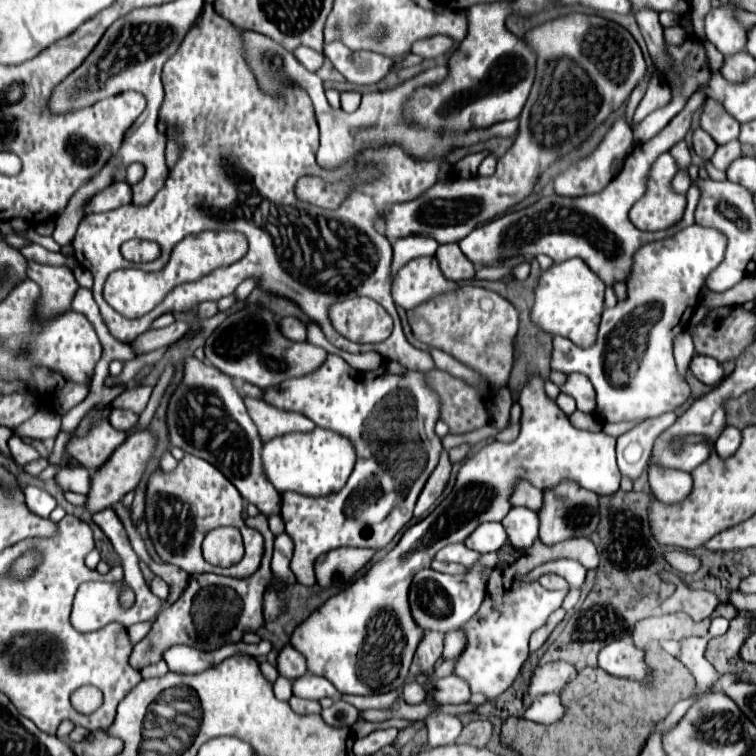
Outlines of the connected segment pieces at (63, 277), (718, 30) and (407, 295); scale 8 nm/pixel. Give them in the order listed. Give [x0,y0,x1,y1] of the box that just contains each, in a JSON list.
[[28,261,78,319],[704,3,746,55],[392,257,456,309]]

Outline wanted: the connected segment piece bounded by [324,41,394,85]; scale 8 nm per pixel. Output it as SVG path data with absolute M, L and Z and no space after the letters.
M340 41L324 45L324 55L350 83L362 83L362 85L378 83L394 67L394 61L380 53L350 51Z

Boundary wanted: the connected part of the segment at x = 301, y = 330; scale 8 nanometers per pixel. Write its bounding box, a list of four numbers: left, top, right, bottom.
[280,317,306,341]

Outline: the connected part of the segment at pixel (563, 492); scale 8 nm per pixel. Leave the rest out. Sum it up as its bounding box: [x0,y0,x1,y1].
[538,483,598,545]

